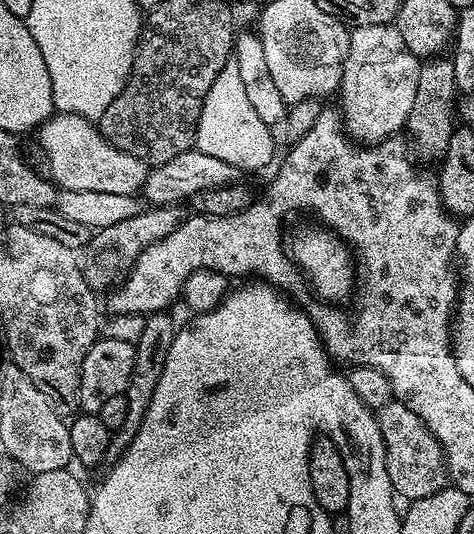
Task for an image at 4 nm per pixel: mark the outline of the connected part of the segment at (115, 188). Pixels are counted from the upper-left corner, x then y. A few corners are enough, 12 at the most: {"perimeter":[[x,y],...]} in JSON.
{"perimeter":[[55,113],[37,128],[61,190],[138,195],[148,165],[91,120]]}

